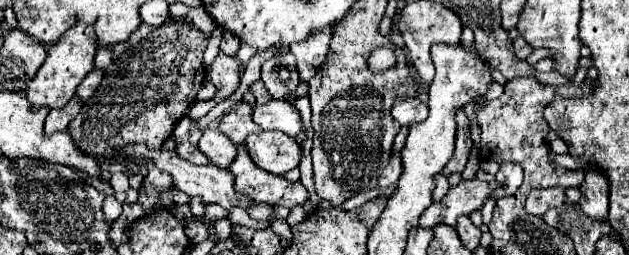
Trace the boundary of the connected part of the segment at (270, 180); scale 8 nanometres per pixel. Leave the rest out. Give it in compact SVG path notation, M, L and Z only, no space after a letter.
M239 146L237 158L229 170L235 176L235 190L253 198L257 204L293 208L307 200L307 190L301 182L289 182L283 176L257 168L245 146Z

